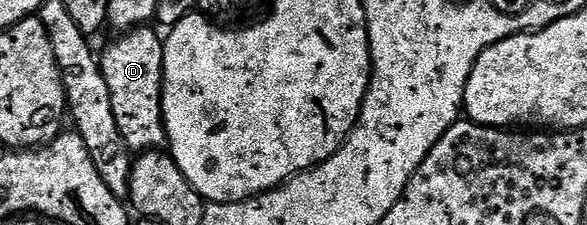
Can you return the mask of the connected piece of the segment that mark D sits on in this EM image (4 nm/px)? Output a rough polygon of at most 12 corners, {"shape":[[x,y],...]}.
{"shape":[[127,31],[100,54],[131,152],[167,145],[166,44]]}

